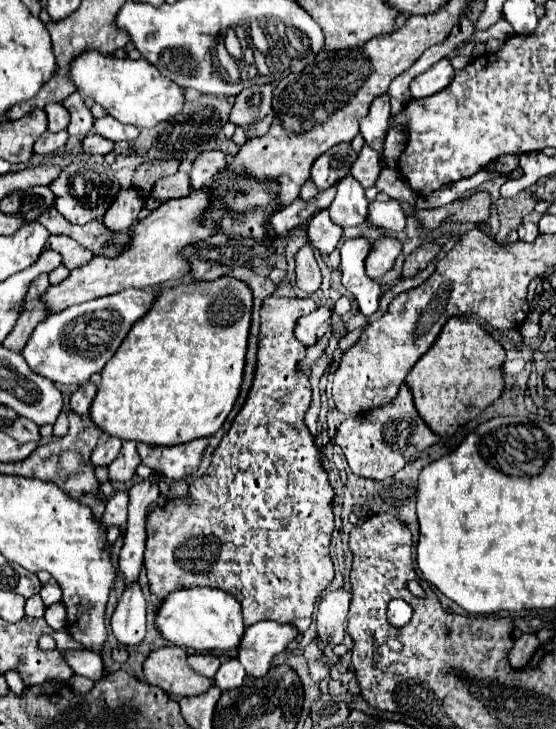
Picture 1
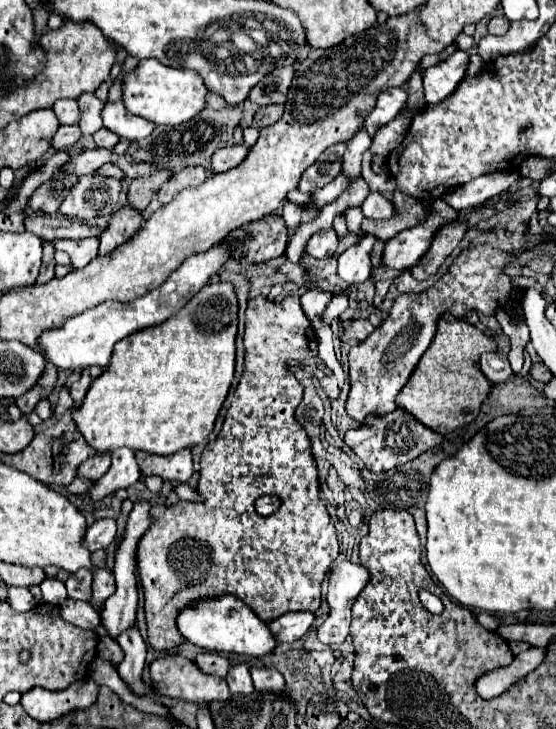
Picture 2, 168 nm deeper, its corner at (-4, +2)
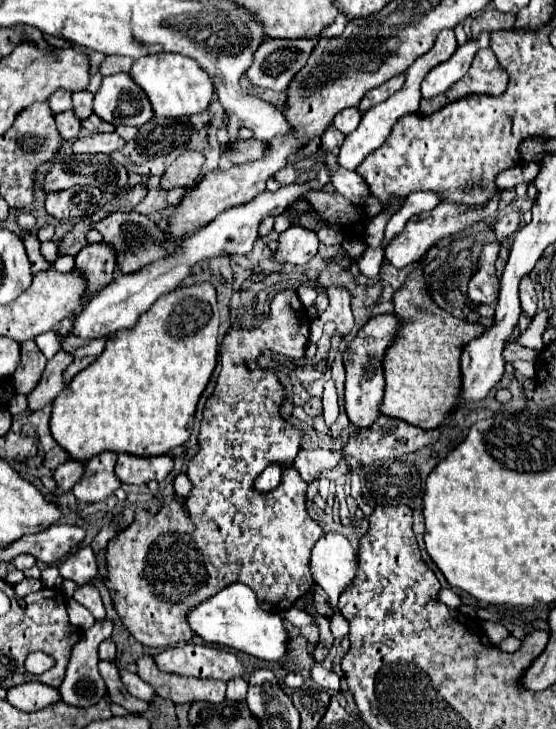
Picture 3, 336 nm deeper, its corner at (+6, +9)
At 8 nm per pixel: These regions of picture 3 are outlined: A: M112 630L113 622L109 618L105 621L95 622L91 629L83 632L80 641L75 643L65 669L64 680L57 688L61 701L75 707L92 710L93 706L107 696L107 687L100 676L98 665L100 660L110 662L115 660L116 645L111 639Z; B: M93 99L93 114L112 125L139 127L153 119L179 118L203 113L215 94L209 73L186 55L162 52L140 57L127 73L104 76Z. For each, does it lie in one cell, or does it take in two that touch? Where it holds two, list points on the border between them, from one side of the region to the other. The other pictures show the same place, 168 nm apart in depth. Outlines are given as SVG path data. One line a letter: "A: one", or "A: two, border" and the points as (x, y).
A: two, border (110, 638), (106, 638), (98, 646), (98, 656), (101, 659)
B: two, border (129, 71), (131, 78), (147, 97), (155, 118)

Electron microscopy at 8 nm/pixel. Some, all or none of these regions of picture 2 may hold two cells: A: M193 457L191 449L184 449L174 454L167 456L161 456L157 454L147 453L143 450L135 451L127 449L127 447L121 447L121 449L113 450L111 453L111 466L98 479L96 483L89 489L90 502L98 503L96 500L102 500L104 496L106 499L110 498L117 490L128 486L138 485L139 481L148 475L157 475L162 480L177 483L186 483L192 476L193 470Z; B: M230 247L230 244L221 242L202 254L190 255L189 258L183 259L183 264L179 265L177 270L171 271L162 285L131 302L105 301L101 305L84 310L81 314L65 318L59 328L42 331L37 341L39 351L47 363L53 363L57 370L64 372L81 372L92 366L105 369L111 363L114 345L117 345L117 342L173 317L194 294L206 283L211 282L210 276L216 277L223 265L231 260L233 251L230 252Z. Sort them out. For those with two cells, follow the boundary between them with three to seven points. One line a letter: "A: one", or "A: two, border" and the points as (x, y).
A: two, border (135, 451), (137, 466), (143, 476)
B: one

